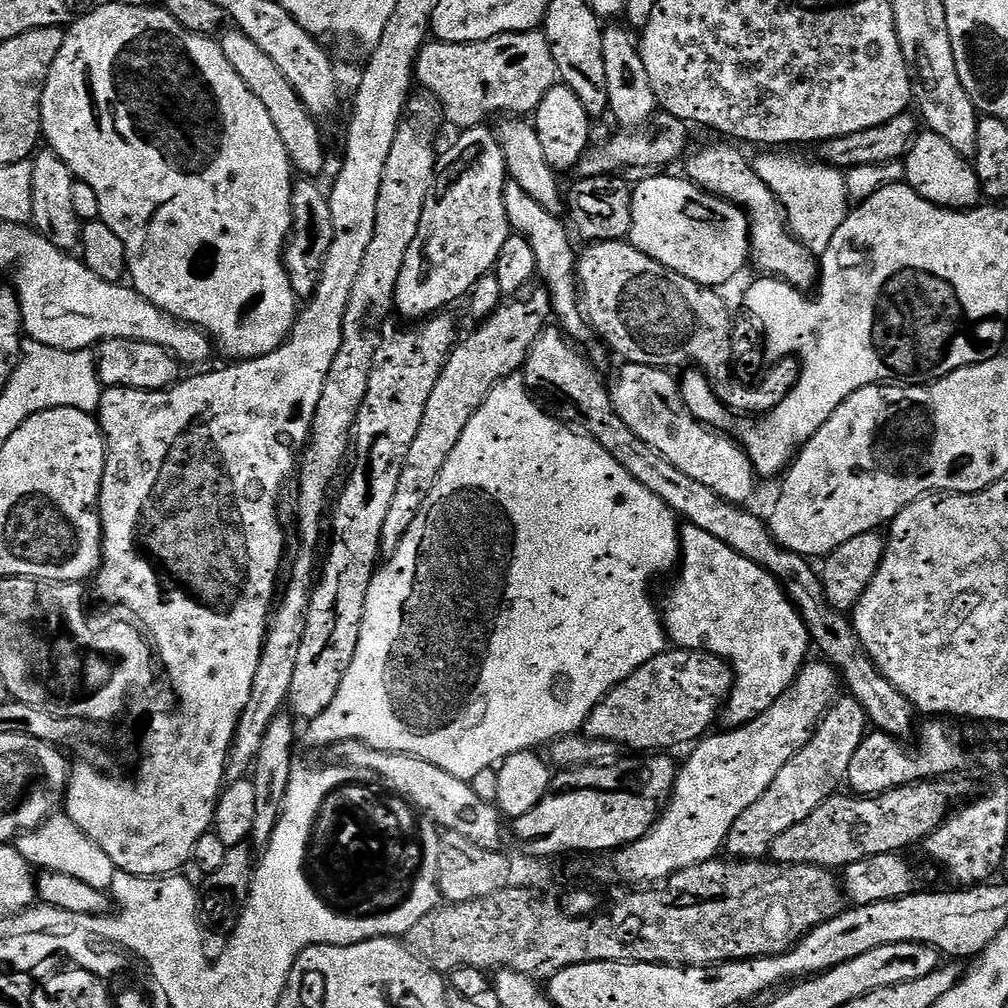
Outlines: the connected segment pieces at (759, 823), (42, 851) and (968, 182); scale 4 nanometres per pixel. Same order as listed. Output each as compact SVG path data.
M851 694L841 695L824 713L815 732L809 735L806 746L802 746L802 750L778 770L778 778L770 782L766 794L762 794L750 810L742 810L728 835L727 855L738 860L764 860L771 853L778 834L786 834L790 826L798 826L798 822L810 818L822 802L837 795L839 788L836 787L847 781L850 762L869 731L870 721L863 706Z
M66 814L50 817L33 832L21 832L16 837L14 846L33 869L70 874L71 877L101 890L111 889L118 871L114 862L110 862L110 858L100 849L98 842L86 838L86 834L82 834L82 830L78 830L78 826L74 826L74 822Z
M924 130L917 135L912 148L904 157L905 176L909 186L922 198L940 208L971 210L981 203L982 189L975 167L946 138Z

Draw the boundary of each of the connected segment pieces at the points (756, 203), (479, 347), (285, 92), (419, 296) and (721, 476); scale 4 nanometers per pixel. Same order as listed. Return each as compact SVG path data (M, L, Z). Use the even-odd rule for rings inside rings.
M720 142L713 148L700 148L687 157L687 179L697 184L703 192L721 196L732 204L737 204L748 217L748 227L752 238L751 263L757 264L764 274L771 274L784 281L785 285L796 290L809 290L817 287L822 268L818 256L808 249L788 227L787 214L779 198L770 186L758 176L753 168L753 161L739 152L732 142ZM693 155L693 156L692 156ZM692 156L692 157L691 157Z
M532 286L501 303L500 309L489 320L476 326L465 340L463 337L453 348L438 382L434 382L430 402L426 402L426 414L422 414L422 426L418 426L418 435L410 445L410 454L406 454L402 478L398 478L394 499L386 513L380 539L380 551L385 557L398 550L402 538L406 538L406 530L414 526L414 518L418 518L422 506L426 506L426 498L430 498L430 490L434 490L442 474L442 466L446 466L446 458L450 458L454 446L458 446L458 438L462 438L466 422L474 418L478 406L486 402L490 390L494 390L498 382L517 375L523 369L529 350L544 329L549 327L553 316L552 296L547 288Z
M231 31L218 40L222 54L226 54L226 62L234 66L234 70L244 79L248 89L258 98L258 102L266 106L266 114L270 114L270 122L274 122L282 138L282 146L286 146L293 169L308 178L319 177L319 172L324 168L324 136L316 125L319 124L317 117L309 112L298 98L294 86L286 82L286 74L282 74L282 70L278 70L274 62L270 62L269 56L255 42L250 42L250 38L246 38L244 32Z
M477 126L463 129L459 135L456 145L445 156L443 153L439 157L440 173L435 177L432 192L426 198L418 234L414 242L410 242L406 262L402 262L402 270L398 274L394 308L408 322L419 322L443 313L447 304L460 299L463 301L471 293L472 287L495 269L498 254L502 254L502 246L506 246L506 238L510 234L504 197L504 187L510 182L510 177L497 133L493 129L491 132L488 126Z
M630 363L623 367L616 381L610 384L618 418L622 418L646 446L654 446L666 462L678 466L682 474L690 474L690 478L702 482L702 486L710 486L714 494L726 498L731 504L747 505L747 500L756 492L758 477L743 447L723 431L709 428L692 417L680 393L677 377L671 371Z

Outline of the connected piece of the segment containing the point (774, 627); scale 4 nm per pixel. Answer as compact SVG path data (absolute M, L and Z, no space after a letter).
M685 523L680 529L680 550L680 577L668 596L668 609L662 612L665 633L675 647L709 652L732 667L732 693L722 709L722 720L728 723L725 725L729 729L740 728L766 714L796 683L796 676L809 659L808 627L780 581L762 566L750 562L750 558L730 550L726 542L718 542L714 534L706 534L706 530Z

